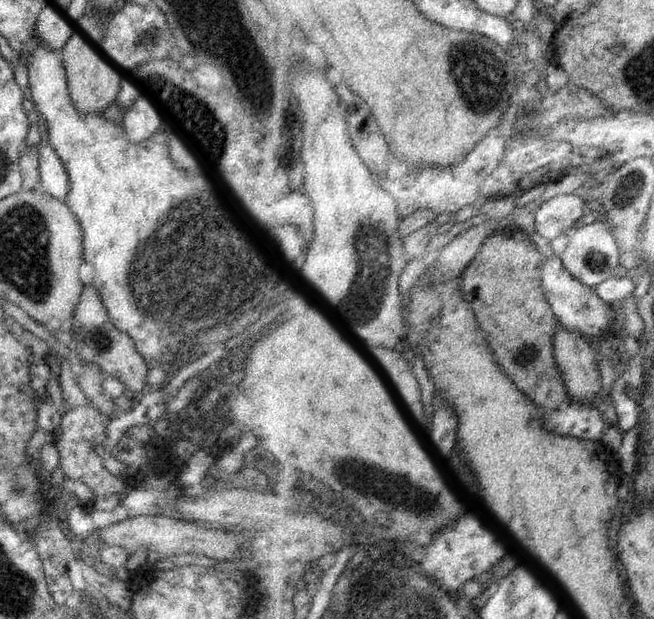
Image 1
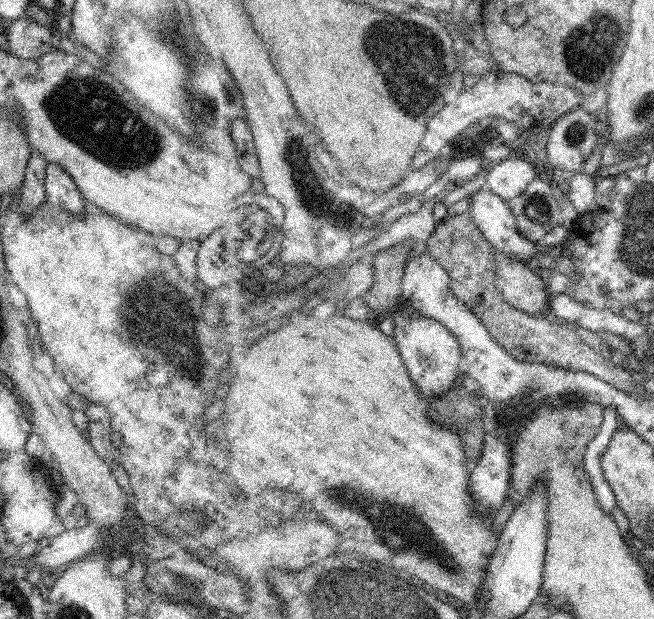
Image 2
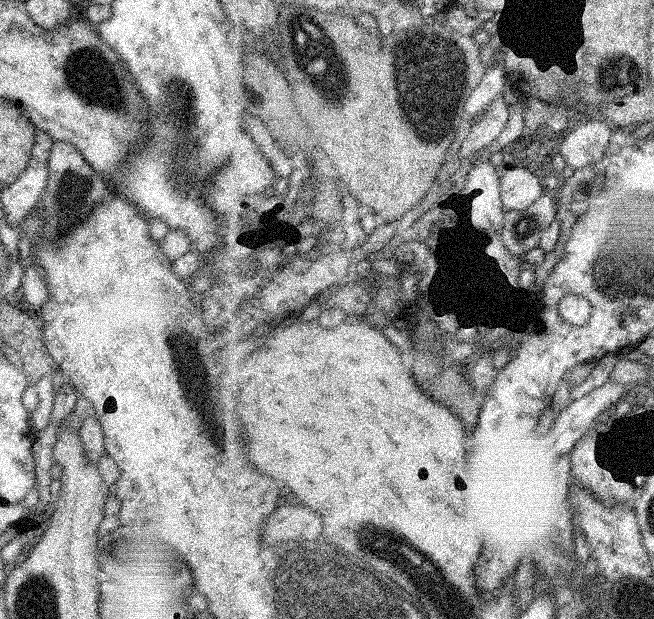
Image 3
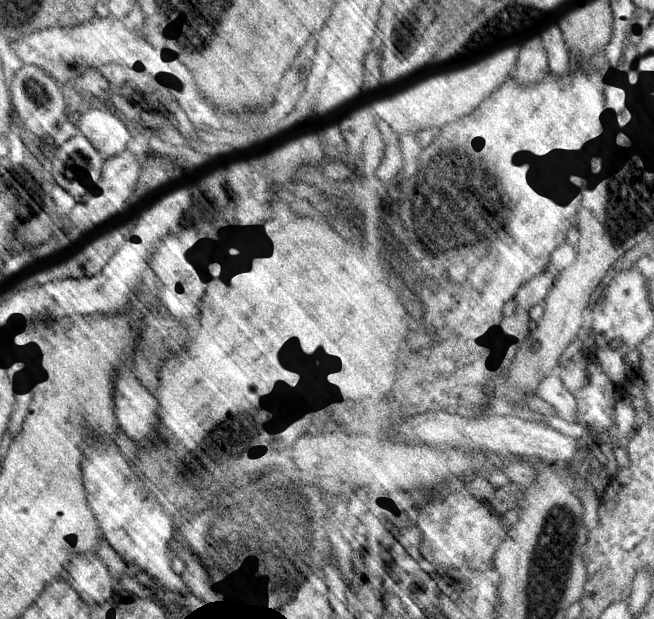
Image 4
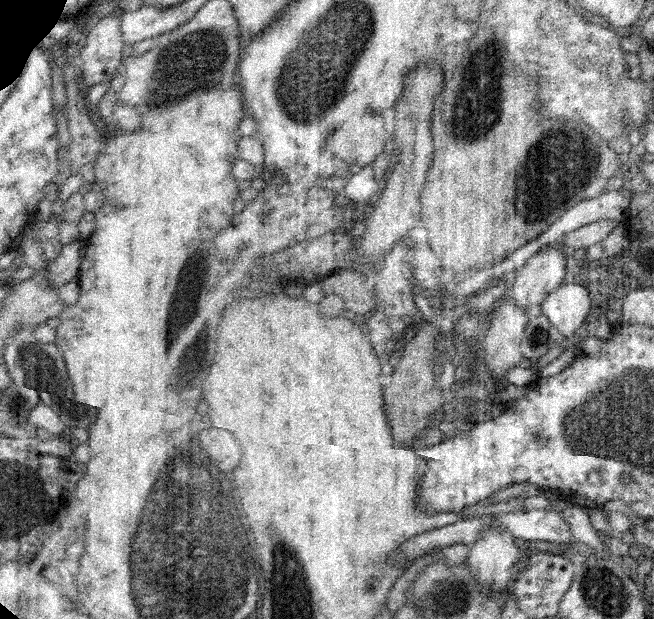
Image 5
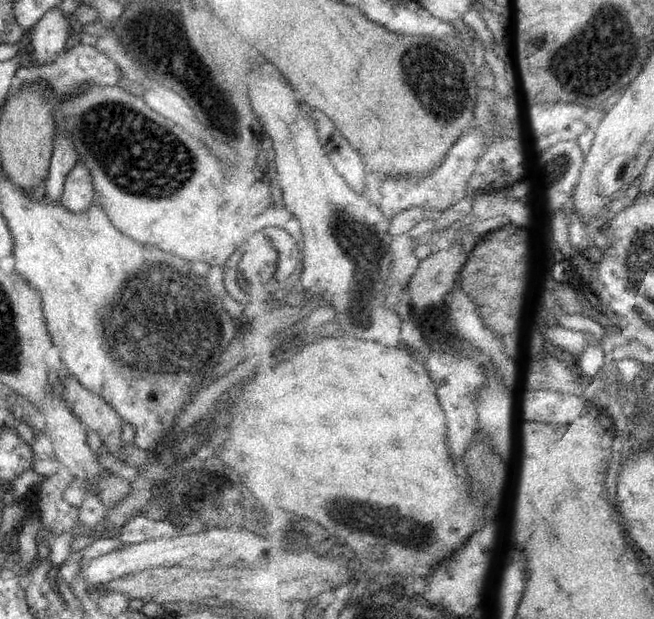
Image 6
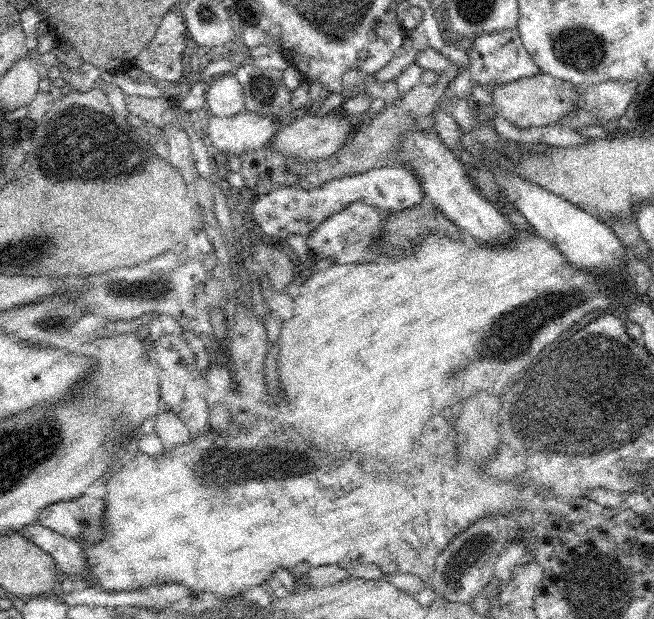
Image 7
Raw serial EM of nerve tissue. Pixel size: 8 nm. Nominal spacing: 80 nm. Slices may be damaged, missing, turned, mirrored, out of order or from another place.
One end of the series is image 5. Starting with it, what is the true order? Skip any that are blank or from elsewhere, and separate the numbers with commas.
5, 3, 7, 2, 4, 6, 1

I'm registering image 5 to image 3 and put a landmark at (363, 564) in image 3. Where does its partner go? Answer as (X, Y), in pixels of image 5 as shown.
(243, 519)

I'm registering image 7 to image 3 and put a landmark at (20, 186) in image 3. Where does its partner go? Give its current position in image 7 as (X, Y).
(74, 572)

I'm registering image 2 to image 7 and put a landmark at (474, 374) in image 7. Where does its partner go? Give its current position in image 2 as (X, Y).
(352, 517)

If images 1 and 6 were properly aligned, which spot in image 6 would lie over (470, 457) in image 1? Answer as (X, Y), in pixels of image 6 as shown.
(493, 447)

